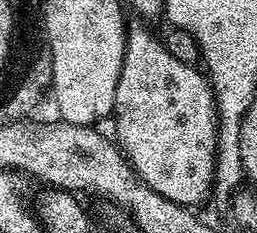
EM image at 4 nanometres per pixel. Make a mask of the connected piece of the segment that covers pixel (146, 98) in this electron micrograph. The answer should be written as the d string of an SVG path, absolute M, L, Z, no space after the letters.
M131 21L125 31L127 42L124 45L122 72L119 74L118 88L115 89L114 119L116 118L116 132L118 134L116 138L128 162L149 188L184 207L194 208L197 207L196 204L204 201L205 198L207 200L211 195L213 172L216 170L216 97L212 90L211 81L203 71L198 72L195 65L181 61L178 57L170 54L162 40L159 41L146 27L142 26L143 23L136 22L132 23Z

